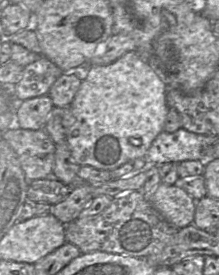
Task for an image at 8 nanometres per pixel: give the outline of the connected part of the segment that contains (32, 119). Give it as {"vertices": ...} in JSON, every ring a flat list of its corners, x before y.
{"vertices":[[48,94,19,102,16,111,19,128,38,130,44,128,54,104]]}

